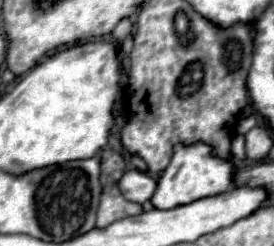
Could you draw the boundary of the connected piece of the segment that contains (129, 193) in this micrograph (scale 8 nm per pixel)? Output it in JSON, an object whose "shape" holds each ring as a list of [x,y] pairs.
{"shape":[[[130,169],[122,175],[122,179],[118,181],[118,187],[120,187],[120,193],[128,201],[144,203],[146,199],[152,197],[152,193],[156,189],[156,181],[138,169]]]}

